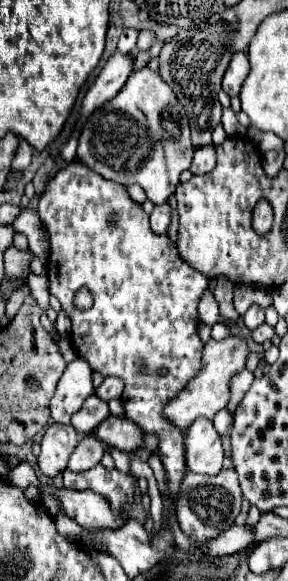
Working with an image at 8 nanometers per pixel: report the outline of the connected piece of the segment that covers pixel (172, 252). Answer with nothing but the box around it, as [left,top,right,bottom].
[38,161,208,559]

